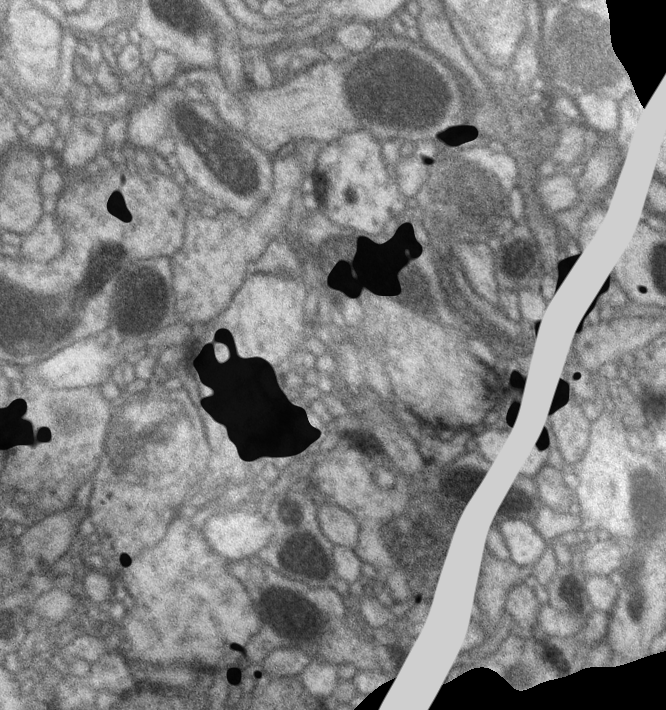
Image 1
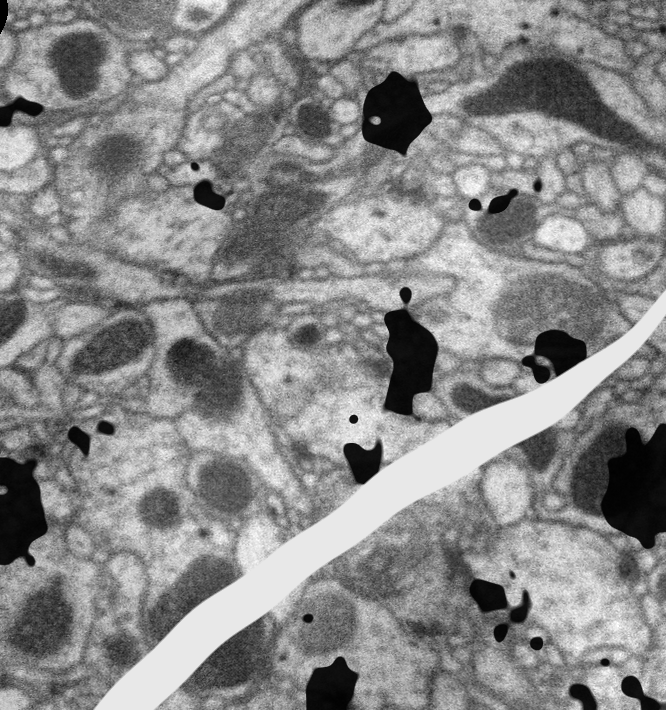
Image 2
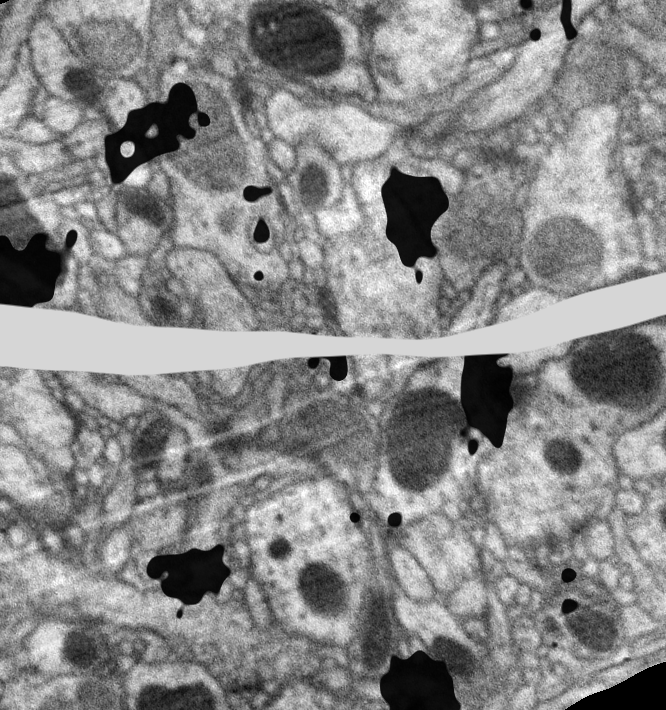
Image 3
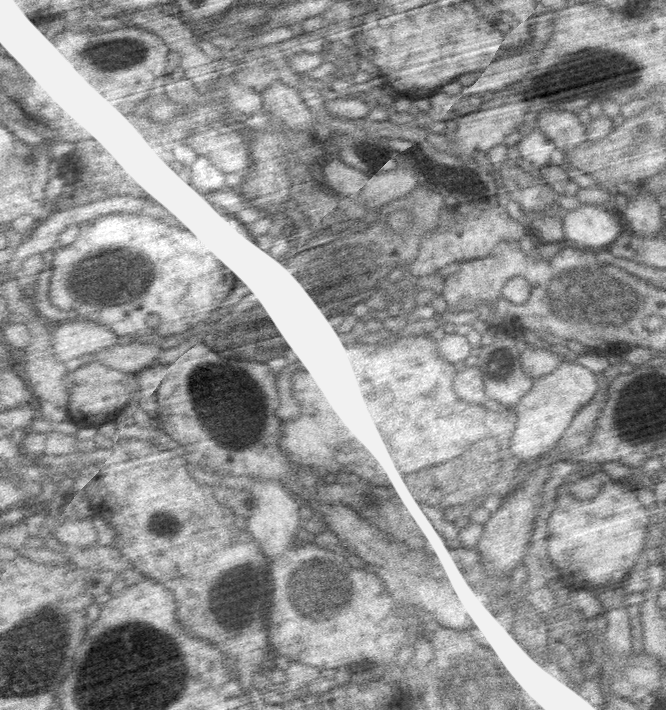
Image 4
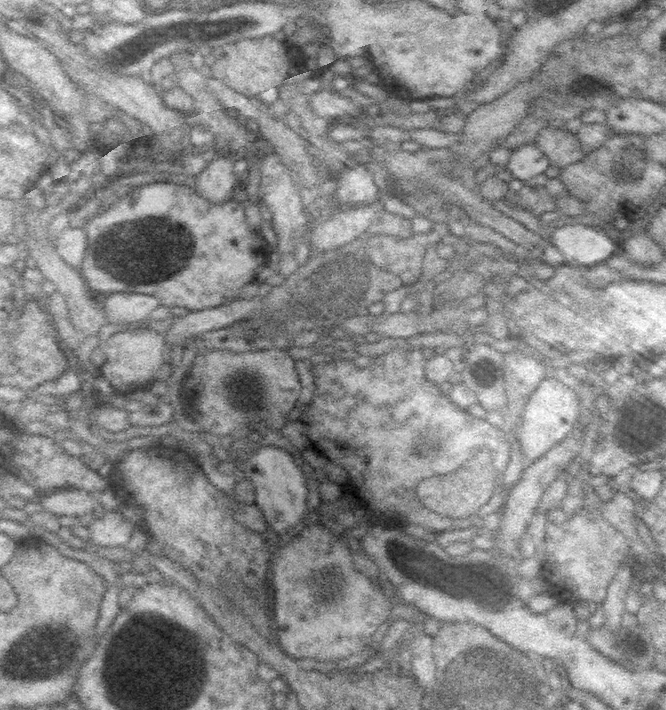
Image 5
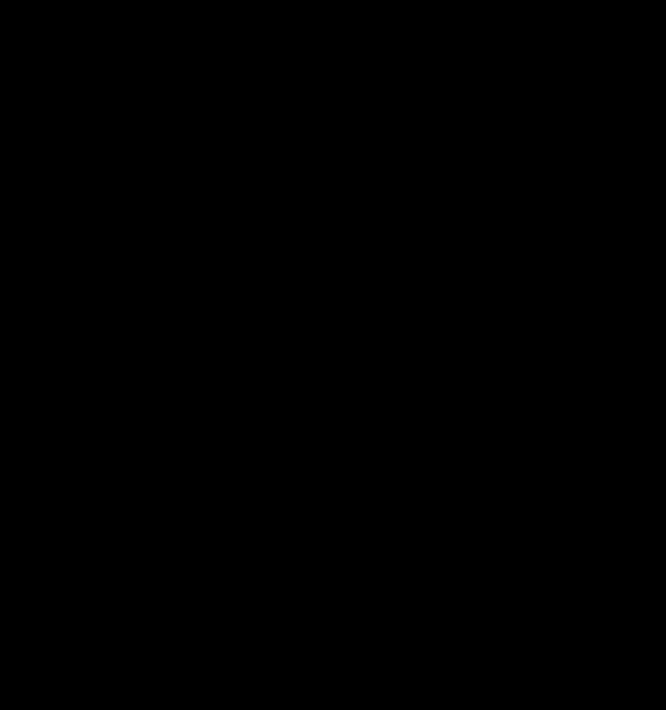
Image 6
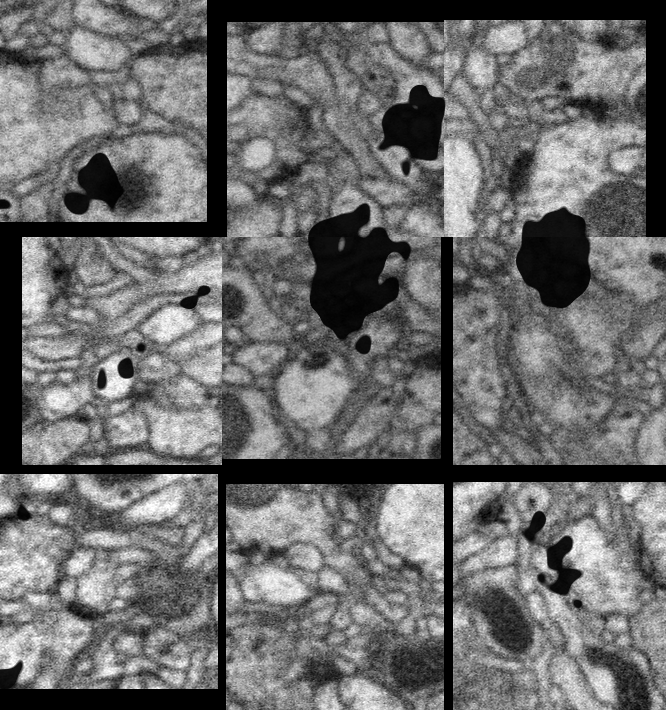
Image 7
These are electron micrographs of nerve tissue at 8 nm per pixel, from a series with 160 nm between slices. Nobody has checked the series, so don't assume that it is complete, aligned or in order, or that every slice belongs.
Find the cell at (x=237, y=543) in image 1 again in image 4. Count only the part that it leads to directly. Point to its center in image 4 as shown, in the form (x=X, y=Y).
(x=544, y=414)

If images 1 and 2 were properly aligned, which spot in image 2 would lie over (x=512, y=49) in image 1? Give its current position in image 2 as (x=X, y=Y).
(x=107, y=64)

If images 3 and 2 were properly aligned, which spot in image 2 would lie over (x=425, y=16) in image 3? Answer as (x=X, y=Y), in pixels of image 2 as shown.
(x=605, y=604)

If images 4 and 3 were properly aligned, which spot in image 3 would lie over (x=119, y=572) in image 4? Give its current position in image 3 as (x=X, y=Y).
(x=619, y=481)

